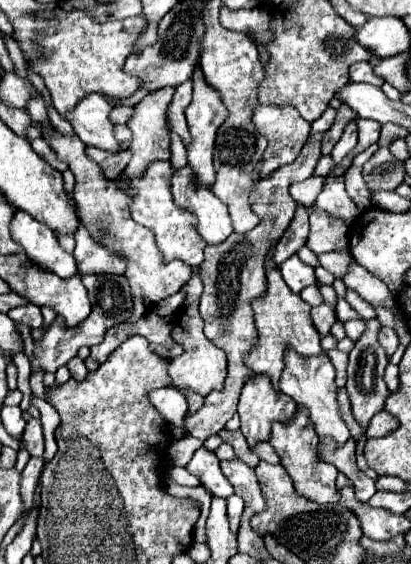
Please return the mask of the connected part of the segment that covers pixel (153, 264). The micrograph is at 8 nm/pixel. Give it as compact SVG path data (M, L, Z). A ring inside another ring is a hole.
M40 126L40 128L42 128L42 134L46 134L46 132L52 132L54 134L46 142L58 154L60 160L68 162L70 170L76 176L76 188L74 188L72 198L76 202L76 214L78 214L80 222L86 228L90 228L90 232L94 236L98 236L104 246L108 246L112 252L122 254L128 260L128 268L126 268L124 276L130 280L130 286L132 286L134 312L130 316L130 322L134 322L142 314L154 310L156 308L156 302L164 300L166 296L176 294L182 288L182 284L190 278L192 268L188 264L178 262L178 260L174 260L174 262L164 262L162 260L162 254L158 252L156 242L154 242L154 234L146 226L134 222L132 216L130 216L132 198L126 196L116 186L116 182L106 180L102 176L100 166L86 156L86 152L84 152L86 146L80 142L78 136L62 136L52 126Z

